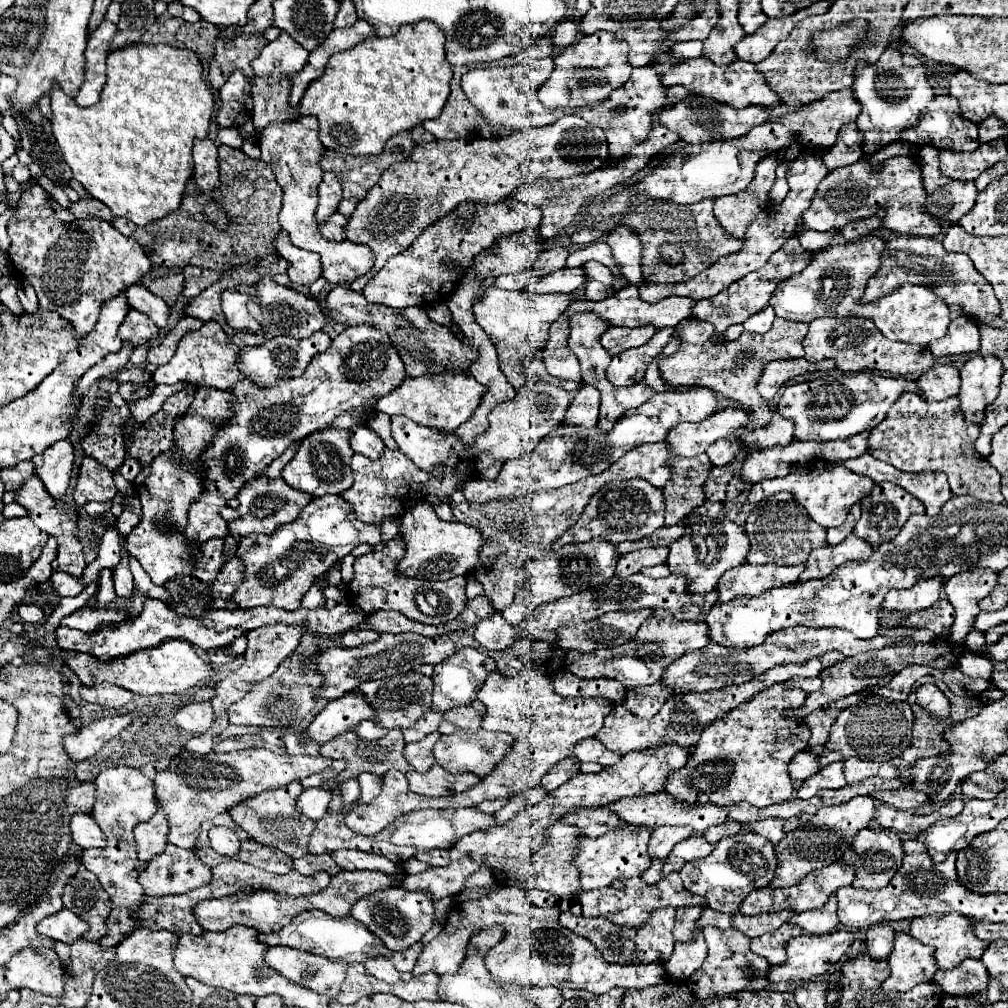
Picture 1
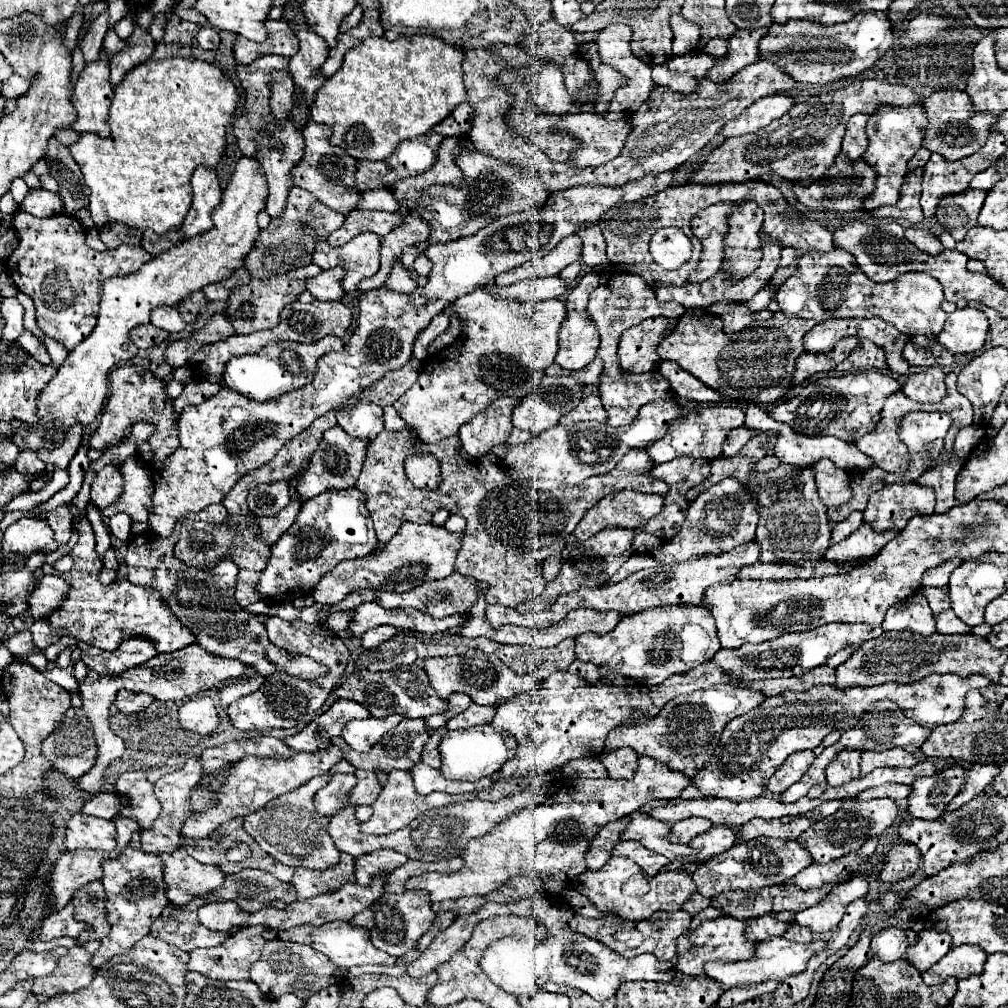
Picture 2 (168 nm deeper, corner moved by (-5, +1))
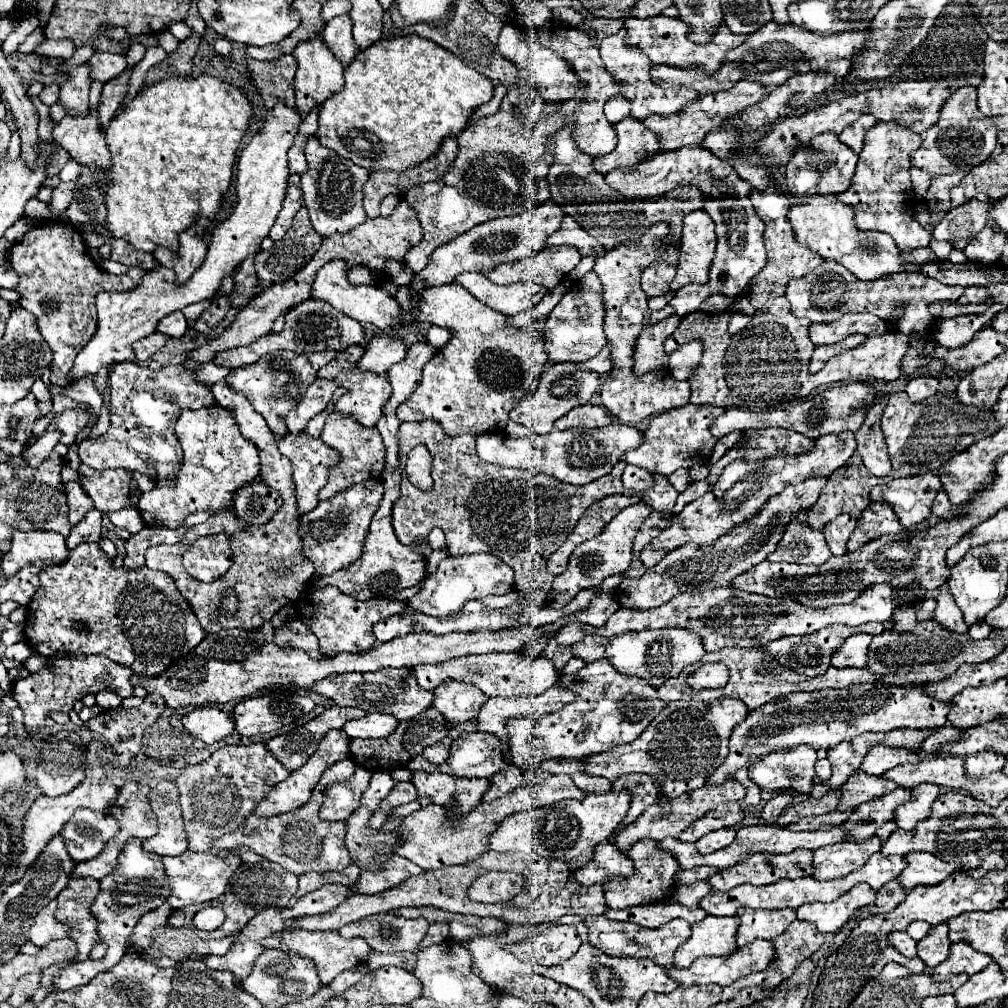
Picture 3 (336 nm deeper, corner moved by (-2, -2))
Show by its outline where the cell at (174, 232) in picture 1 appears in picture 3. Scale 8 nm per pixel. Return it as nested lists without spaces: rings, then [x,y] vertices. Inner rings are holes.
[[[306,207],[294,215],[294,223],[282,239],[282,243],[274,243],[270,251],[258,251],[254,257],[254,269],[260,281],[284,281],[290,275],[296,275],[300,267],[304,267],[312,255],[320,249],[322,237],[314,231]]]

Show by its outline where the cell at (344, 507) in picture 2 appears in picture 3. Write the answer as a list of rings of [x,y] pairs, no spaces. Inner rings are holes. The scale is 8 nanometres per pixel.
[[[380,481],[358,483],[336,493],[326,501],[320,501],[316,509],[300,517],[298,533],[302,537],[302,553],[314,563],[314,575],[332,575],[334,571],[348,567],[350,563],[362,557],[370,519],[378,509],[382,493],[384,489]]]

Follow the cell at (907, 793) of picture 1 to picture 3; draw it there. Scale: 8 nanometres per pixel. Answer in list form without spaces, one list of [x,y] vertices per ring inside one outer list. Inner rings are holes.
[[[856,771],[842,787],[842,799],[840,799],[840,805],[838,809],[840,811],[852,811],[856,805],[860,803],[866,803],[870,799],[876,799],[884,793],[890,793],[894,791],[898,785],[894,781],[886,781],[886,779],[880,779],[880,777],[874,777],[874,775],[866,775],[864,771]]]

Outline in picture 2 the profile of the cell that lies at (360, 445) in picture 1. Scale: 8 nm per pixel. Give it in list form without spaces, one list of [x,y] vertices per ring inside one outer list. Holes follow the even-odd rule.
[[[359,400],[353,406],[337,410],[337,424],[349,436],[373,440],[377,432],[383,432],[383,408],[369,400]]]

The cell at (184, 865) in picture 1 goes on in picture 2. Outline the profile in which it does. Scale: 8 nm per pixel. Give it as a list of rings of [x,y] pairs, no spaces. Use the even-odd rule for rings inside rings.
[[[185,848],[161,858],[165,862],[165,884],[171,904],[183,906],[193,898],[205,898],[225,882],[225,872],[219,866],[197,862]]]

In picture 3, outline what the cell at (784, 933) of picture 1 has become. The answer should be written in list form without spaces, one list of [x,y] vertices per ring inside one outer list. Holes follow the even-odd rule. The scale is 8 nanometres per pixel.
[[[738,909],[740,927],[736,933],[738,945],[748,945],[754,939],[776,939],[796,919],[792,909],[764,911],[764,909]]]

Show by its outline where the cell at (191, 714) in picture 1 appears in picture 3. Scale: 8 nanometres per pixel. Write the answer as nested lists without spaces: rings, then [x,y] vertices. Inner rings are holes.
[[[196,707],[182,715],[182,725],[206,745],[228,737],[234,731],[234,721],[222,709],[210,707]]]

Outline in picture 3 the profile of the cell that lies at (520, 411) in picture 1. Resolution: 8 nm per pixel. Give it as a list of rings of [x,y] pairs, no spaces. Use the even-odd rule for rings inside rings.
[[[560,363],[550,367],[538,383],[538,389],[524,397],[518,405],[514,405],[514,409],[510,411],[510,419],[514,423],[526,425],[528,429],[532,429],[534,433],[550,433],[554,427],[554,421],[560,419],[562,415],[566,415],[568,411],[572,411],[578,405],[584,405],[590,401],[590,397],[594,393],[598,393],[600,389],[600,375],[594,371],[580,371],[576,365],[572,363]]]

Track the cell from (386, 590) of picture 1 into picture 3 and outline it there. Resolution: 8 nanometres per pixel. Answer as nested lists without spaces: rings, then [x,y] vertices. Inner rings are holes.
[[[478,553],[478,555],[462,555],[462,557],[446,557],[436,573],[432,573],[418,595],[408,599],[408,607],[432,615],[432,617],[446,617],[464,607],[466,601],[470,599],[482,599],[486,595],[504,595],[512,591],[514,583],[514,571],[498,557],[490,553]]]

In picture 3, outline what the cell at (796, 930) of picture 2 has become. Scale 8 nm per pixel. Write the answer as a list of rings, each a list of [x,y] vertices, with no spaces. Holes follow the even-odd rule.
[[[794,921],[772,943],[778,951],[776,963],[772,963],[770,969],[766,969],[766,971],[750,973],[746,977],[740,977],[734,985],[724,987],[722,1001],[730,1001],[734,997],[734,993],[738,993],[744,987],[752,987],[752,985],[760,985],[766,989],[778,987],[784,979],[788,979],[792,975],[792,971],[798,967],[798,963],[802,959],[810,957],[812,953],[816,953],[820,949],[820,945],[824,943],[824,937],[822,937],[822,933],[816,931],[814,923]]]

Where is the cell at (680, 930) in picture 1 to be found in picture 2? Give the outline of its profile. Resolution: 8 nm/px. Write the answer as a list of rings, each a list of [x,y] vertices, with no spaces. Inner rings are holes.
[[[695,892],[695,894],[693,894],[693,896],[683,904],[683,910],[685,910],[685,912],[689,912],[691,916],[695,916],[697,912],[705,910],[709,904],[711,904],[711,900],[709,900],[709,898],[705,898],[705,896],[701,896],[701,894],[697,894],[697,892]]]

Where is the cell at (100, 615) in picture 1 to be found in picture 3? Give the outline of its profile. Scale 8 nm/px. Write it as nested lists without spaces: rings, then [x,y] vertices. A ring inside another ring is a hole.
[[[80,543],[66,563],[48,567],[40,573],[40,589],[28,605],[28,619],[24,625],[26,643],[32,645],[38,655],[54,657],[62,651],[72,655],[102,653],[114,663],[134,667],[134,673],[150,677],[162,673],[170,663],[190,653],[204,635],[206,633],[200,627],[190,603],[180,595],[168,573],[140,567],[128,575],[124,569],[116,569],[112,565],[98,543]]]

